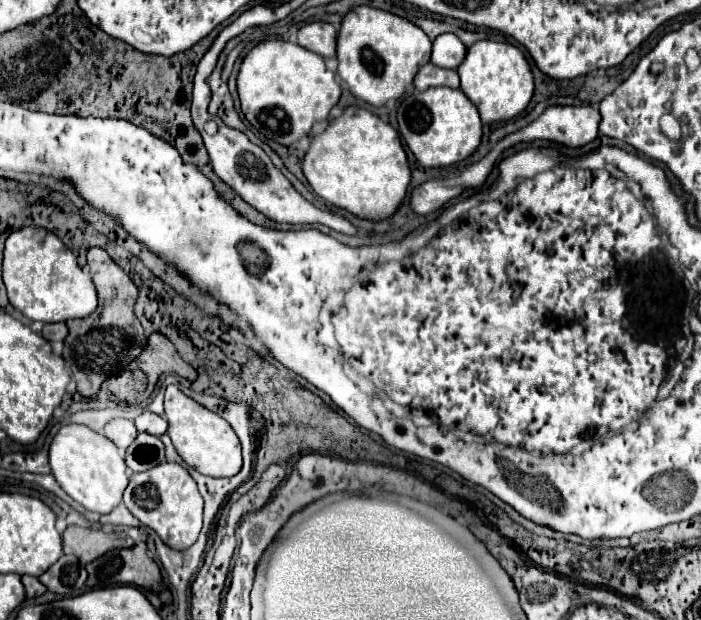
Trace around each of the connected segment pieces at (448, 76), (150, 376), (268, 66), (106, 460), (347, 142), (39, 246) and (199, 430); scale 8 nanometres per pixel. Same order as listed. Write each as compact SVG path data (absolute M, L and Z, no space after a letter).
M427 62L425 66L421 66L421 70L417 72L413 86L417 90L427 90L431 86L449 86L449 88L459 88L459 74L457 70L449 70L449 68L439 68L431 62Z
M157 332L147 338L147 344L145 344L143 352L137 356L135 362L147 374L147 380L149 380L147 392L149 394L153 392L153 388L157 384L157 378L163 372L177 372L179 376L183 376L191 382L197 378L197 370L191 368L189 364L185 364L177 356L177 350L173 348L173 344L163 334L157 334Z
M263 40L253 46L253 50L243 58L239 66L237 92L241 100L241 112L245 114L249 124L255 126L269 140L275 140L283 146L291 146L301 136L307 136L317 120L325 120L329 116L329 110L339 102L341 96L341 88L335 82L335 74L325 68L323 58L287 40Z
M79 424L61 426L49 448L49 464L57 484L87 510L109 514L121 502L123 490L127 486L125 460L119 448L103 434L97 434L91 428Z
M347 106L343 114L331 120L329 126L321 134L311 136L311 146L305 152L301 168L303 168L307 182L315 190L315 194L319 194L323 200L327 200L329 204L337 208L349 210L357 216L371 218L371 220L381 220L381 218L391 216L401 204L401 200L405 198L405 192L411 180L407 154L403 150L399 134L379 116L371 114L369 110L361 106Z
M33 226L13 232L5 242L1 266L11 306L29 320L65 322L85 318L97 308L97 292L91 276L79 268L73 252L45 228Z
M177 386L165 390L165 416L169 422L167 434L187 466L215 478L229 478L241 470L241 442L221 416L185 396Z

